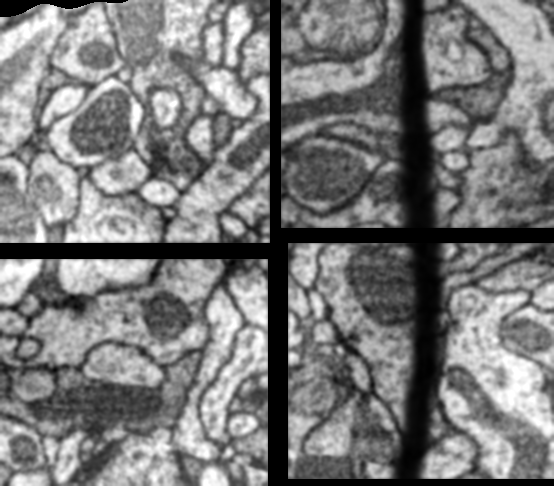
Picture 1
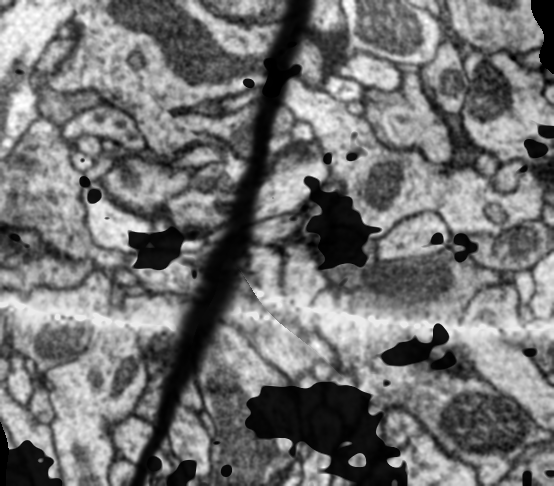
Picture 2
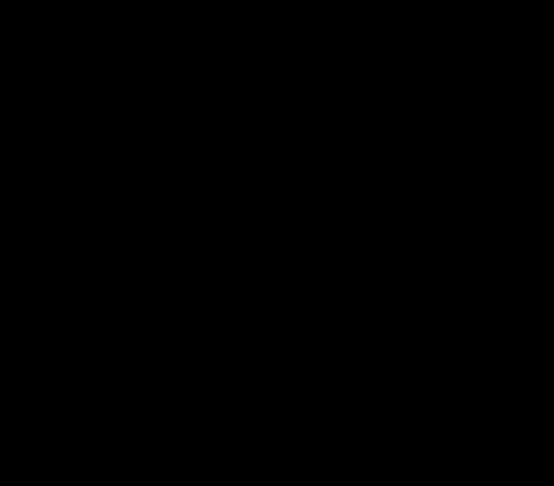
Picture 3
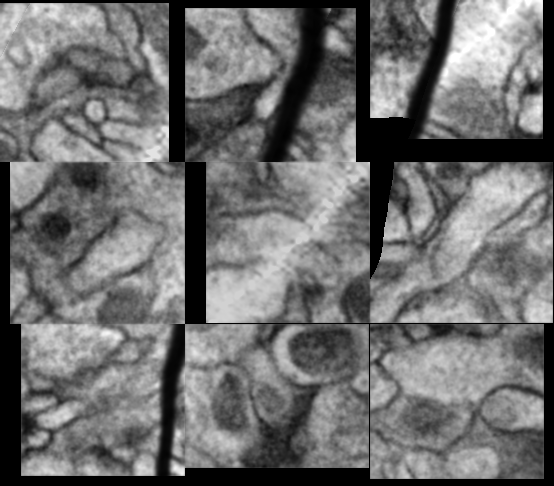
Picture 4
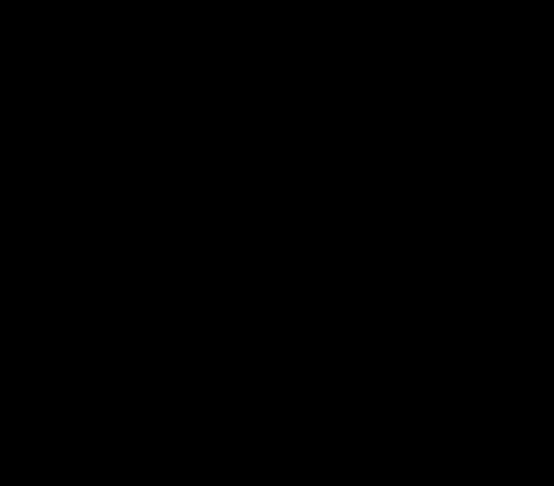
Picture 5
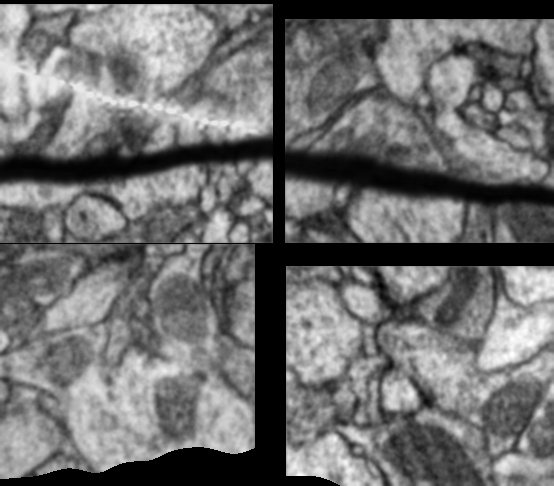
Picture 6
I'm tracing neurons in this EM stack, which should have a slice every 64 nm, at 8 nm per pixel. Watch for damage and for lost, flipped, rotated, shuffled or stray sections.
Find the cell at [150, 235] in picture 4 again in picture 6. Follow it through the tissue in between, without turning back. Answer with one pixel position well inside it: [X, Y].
[514, 335]

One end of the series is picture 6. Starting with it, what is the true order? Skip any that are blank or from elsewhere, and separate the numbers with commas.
6, 4, 2, 1

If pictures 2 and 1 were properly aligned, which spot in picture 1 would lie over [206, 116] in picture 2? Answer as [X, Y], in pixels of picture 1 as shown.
[390, 144]

